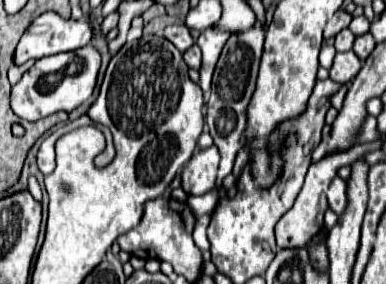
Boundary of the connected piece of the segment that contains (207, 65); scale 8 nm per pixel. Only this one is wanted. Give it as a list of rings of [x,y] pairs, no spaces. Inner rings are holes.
[[[208,27],[196,39],[198,47],[202,49],[200,87],[202,87],[202,91],[206,91],[206,95],[210,91],[212,75],[214,75],[214,69],[216,69],[216,59],[220,57],[220,51],[222,51],[224,43],[230,39],[230,35],[234,35],[234,33],[232,31],[226,31],[226,29],[218,29],[218,27]]]

